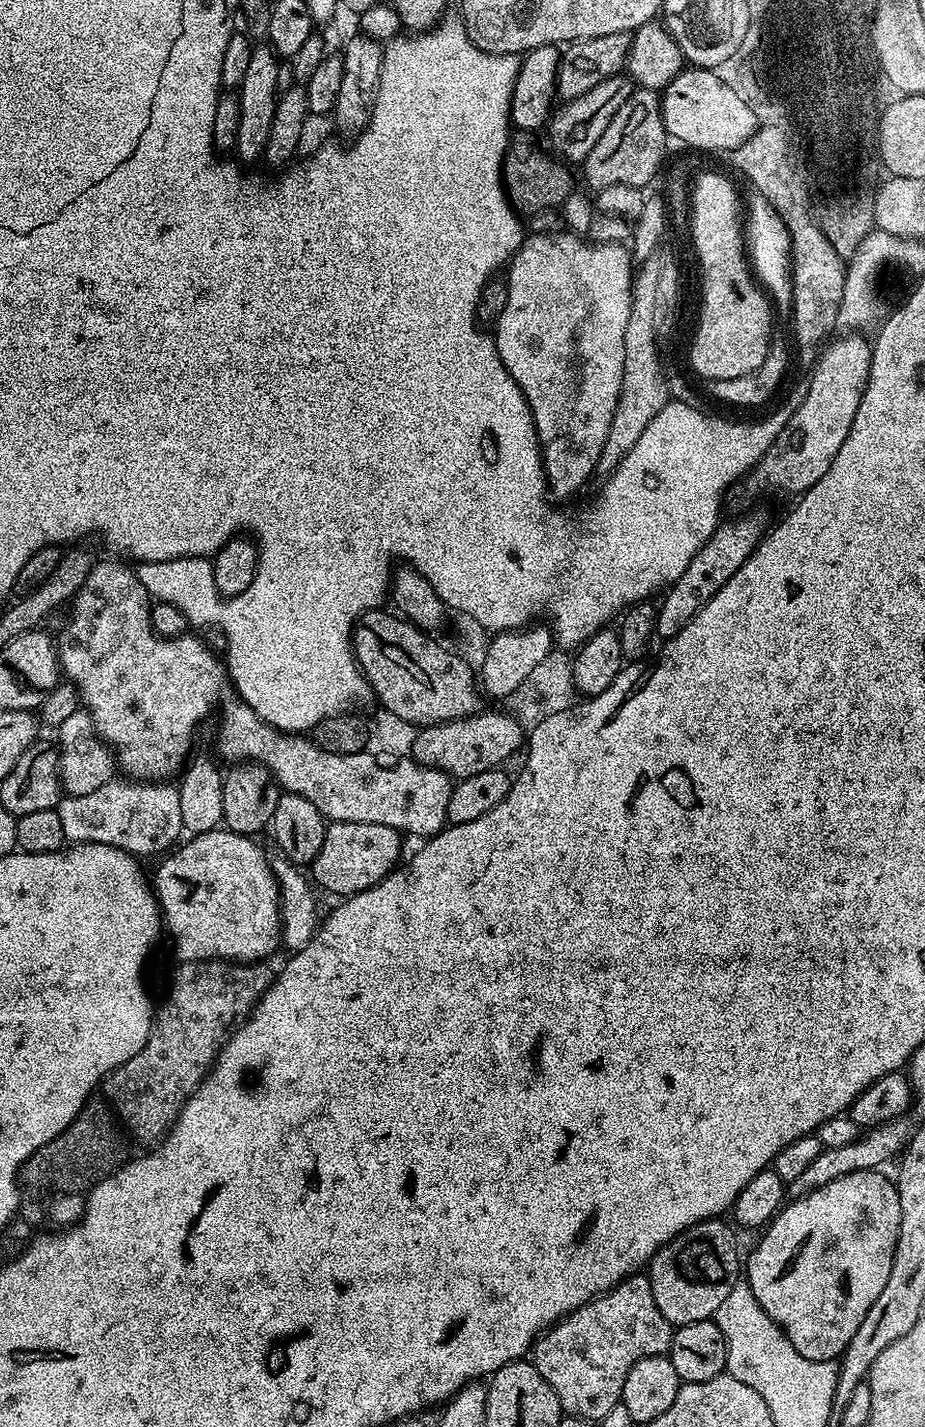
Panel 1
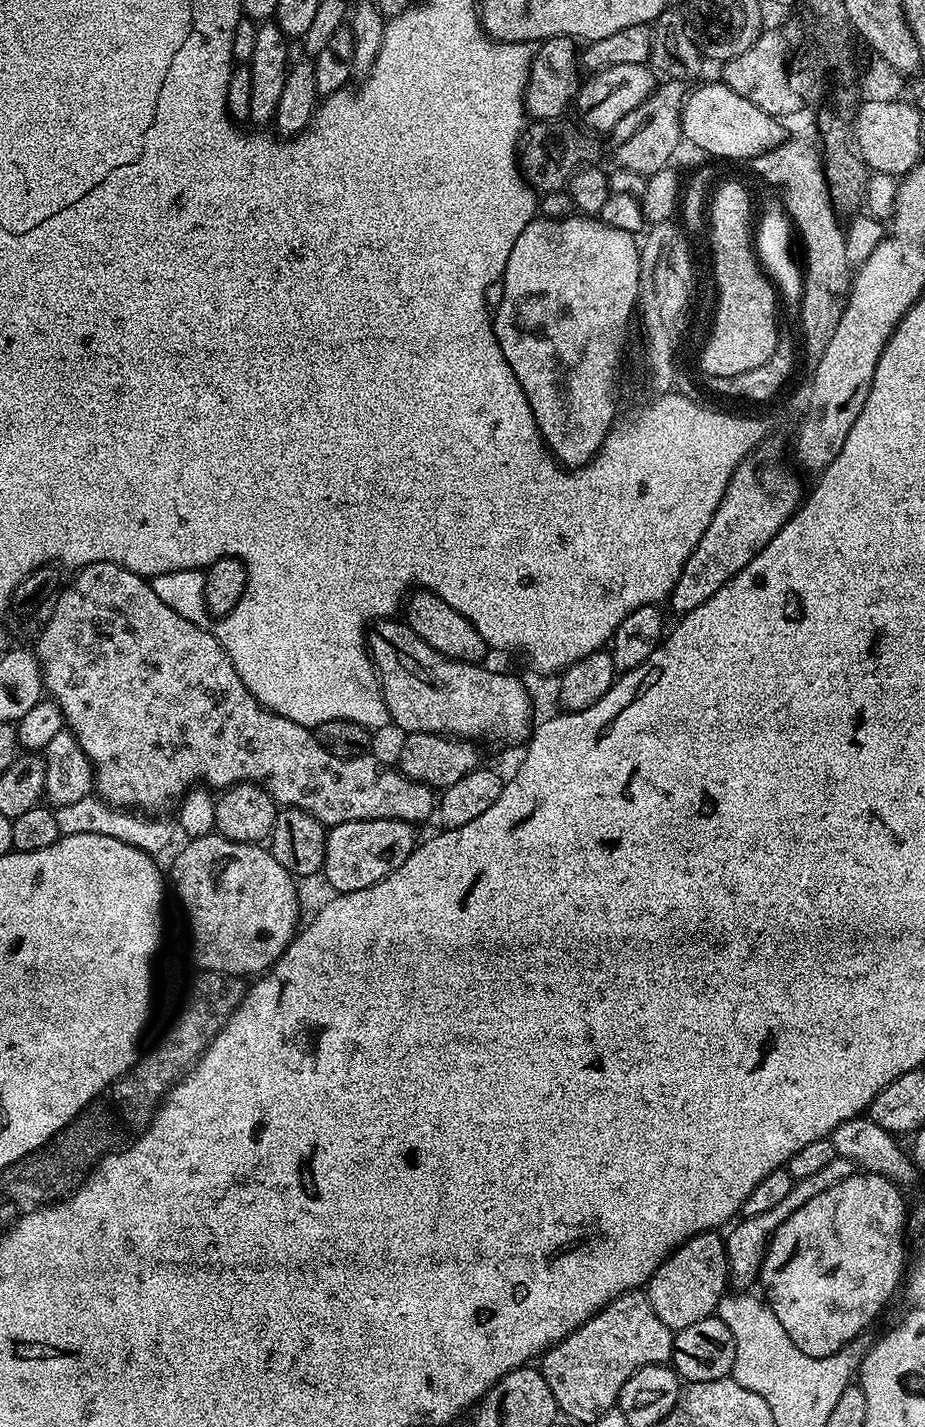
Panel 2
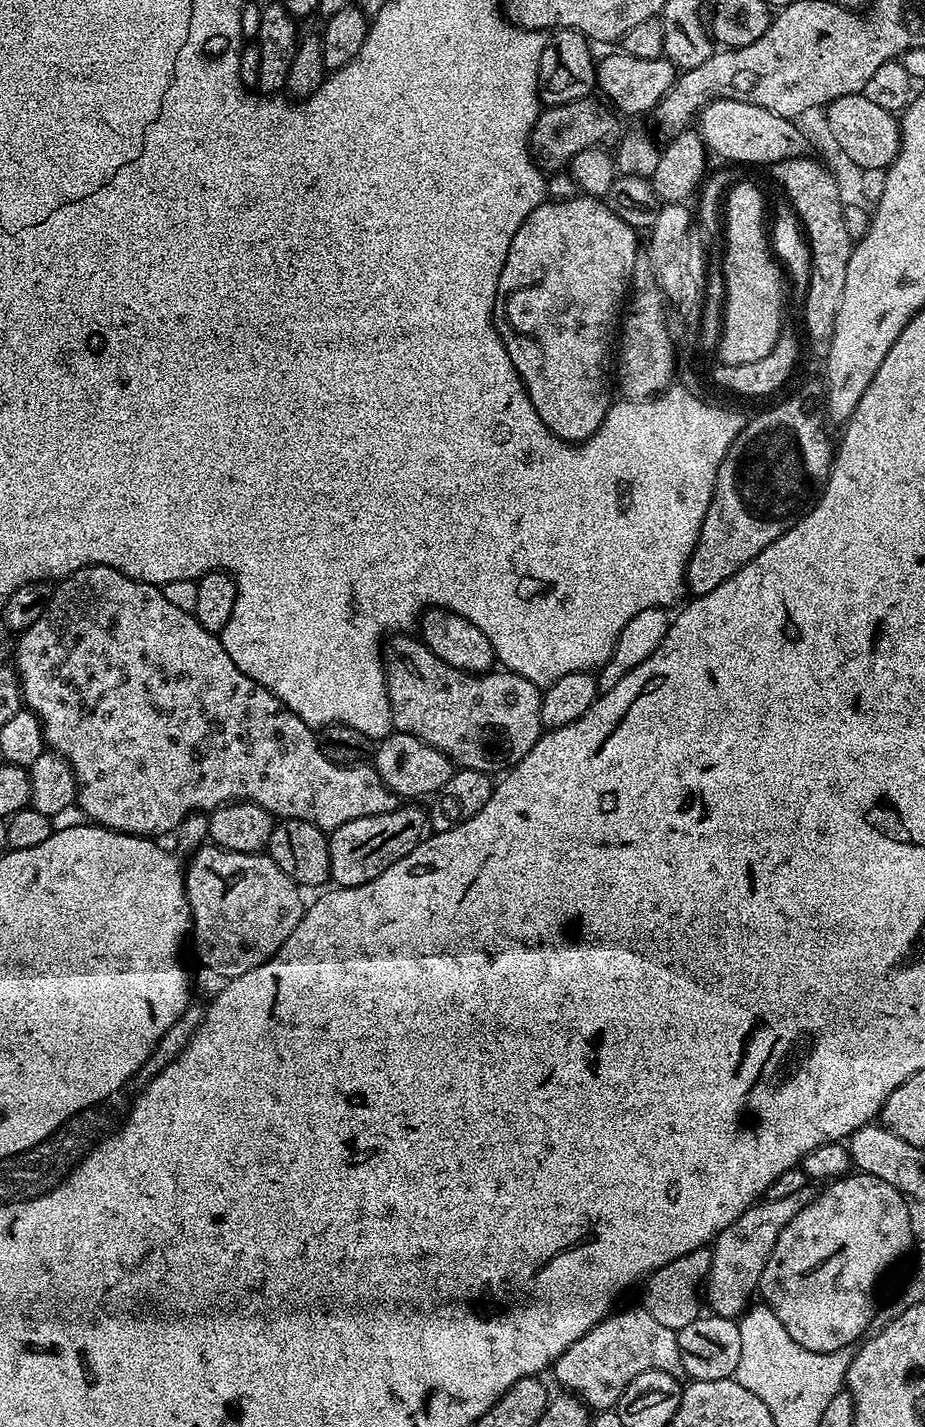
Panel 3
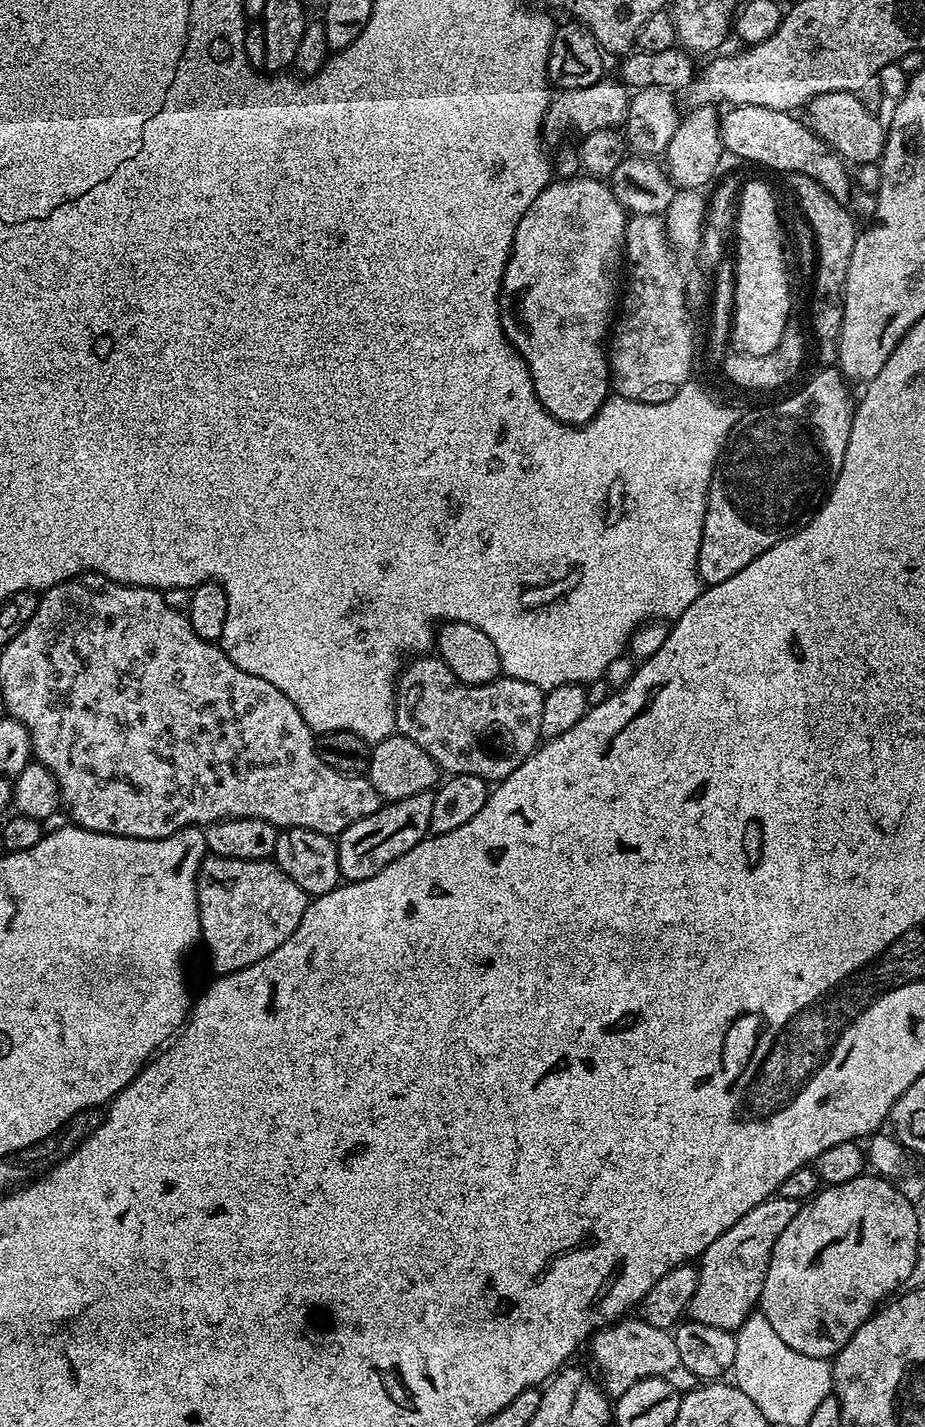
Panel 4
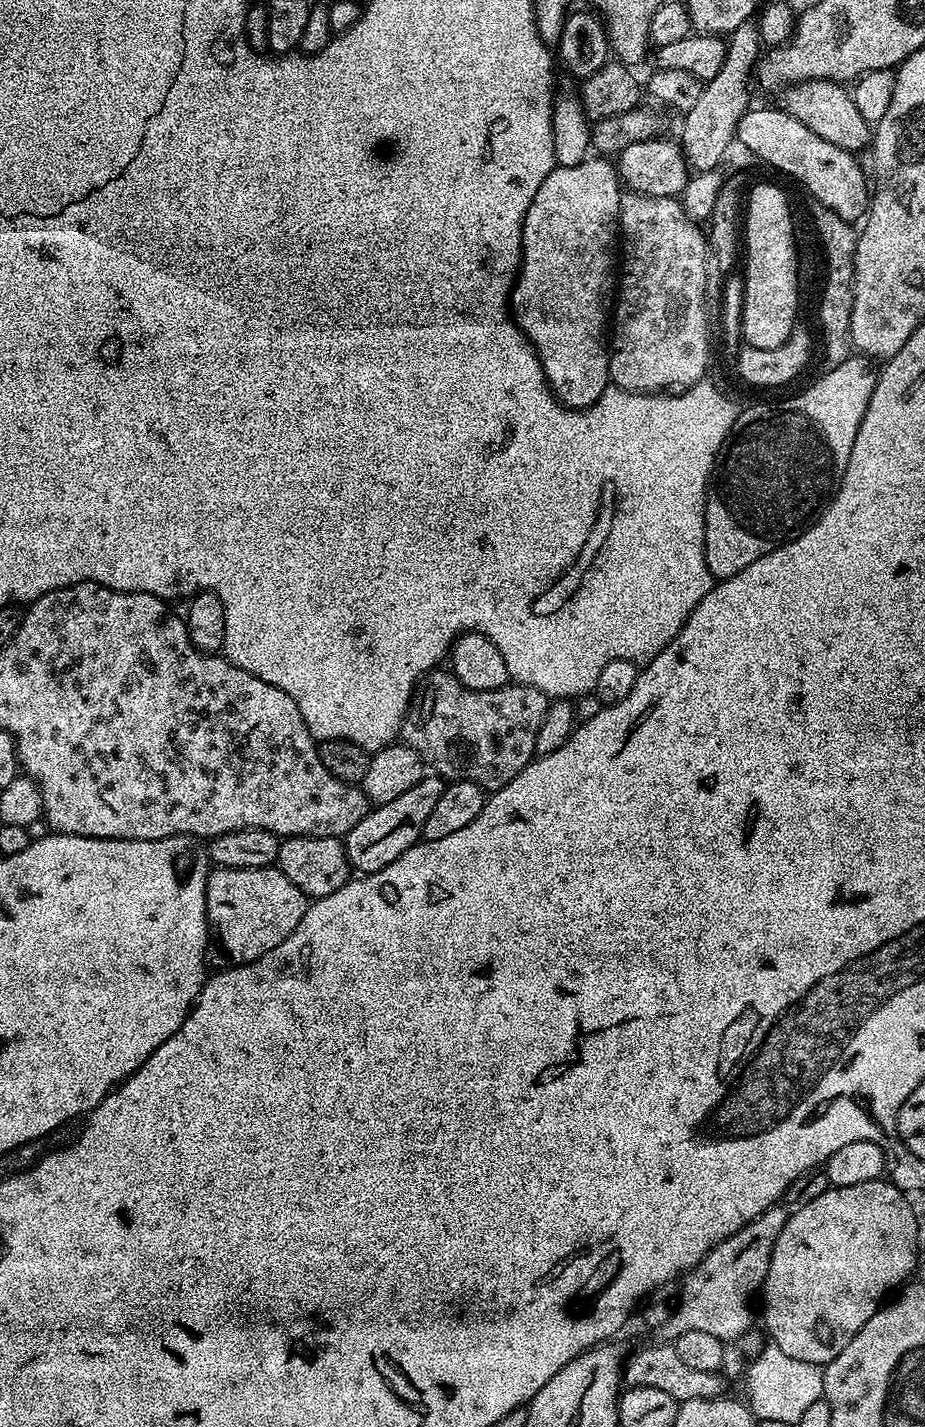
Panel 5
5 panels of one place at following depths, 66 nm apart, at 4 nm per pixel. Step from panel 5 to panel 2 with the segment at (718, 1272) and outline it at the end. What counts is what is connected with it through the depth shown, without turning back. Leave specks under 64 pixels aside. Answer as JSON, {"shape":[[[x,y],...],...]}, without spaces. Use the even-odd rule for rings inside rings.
{"shape":[[[836,1155],[833,1160],[826,1162],[826,1166],[822,1166],[822,1170],[816,1171],[815,1174],[810,1174],[810,1178],[802,1178],[795,1181],[790,1194],[786,1194],[786,1198],[782,1198],[782,1202],[778,1202],[778,1206],[766,1210],[766,1214],[744,1216],[741,1219],[741,1224],[732,1233],[727,1233],[726,1236],[728,1263],[731,1271],[733,1273],[755,1273],[764,1262],[764,1254],[768,1247],[770,1234],[776,1232],[778,1226],[782,1226],[782,1222],[786,1222],[786,1218],[790,1218],[790,1214],[794,1214],[802,1206],[806,1206],[806,1202],[810,1202],[810,1198],[814,1198],[819,1192],[825,1192],[834,1186],[838,1186],[838,1182],[850,1178],[857,1171],[857,1168],[857,1164],[852,1160]]]}

